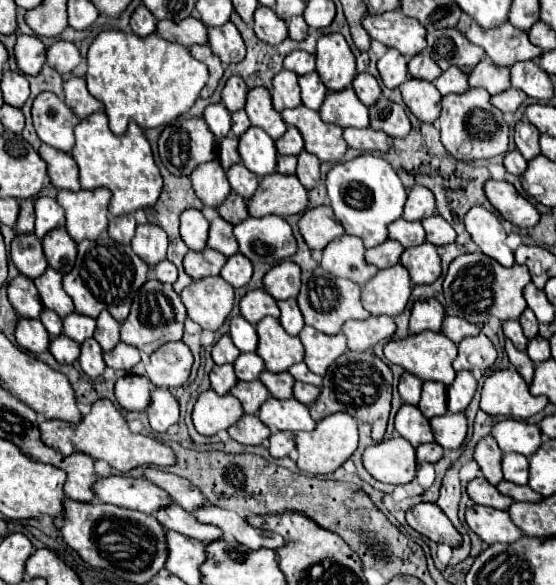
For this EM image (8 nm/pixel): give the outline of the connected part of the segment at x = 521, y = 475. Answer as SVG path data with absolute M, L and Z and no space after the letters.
M505 453L503 457L503 475L507 481L525 485L529 479L529 459L517 453Z

